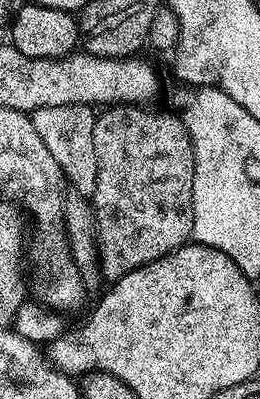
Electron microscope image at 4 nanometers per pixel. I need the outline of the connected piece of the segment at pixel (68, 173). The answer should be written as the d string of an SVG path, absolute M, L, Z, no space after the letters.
M73 104L72 106L44 106L32 113L36 126L36 134L44 146L56 158L56 166L60 166L65 183L73 191L87 198L93 197L96 190L96 145L92 142L92 130L96 112L91 105Z

